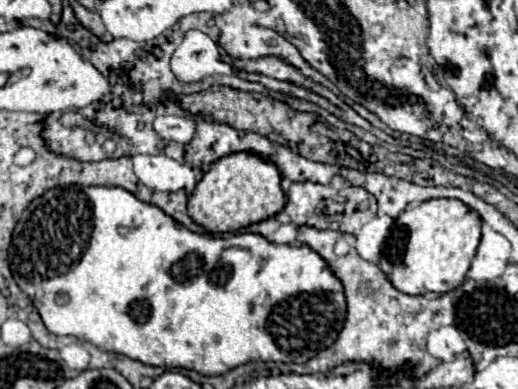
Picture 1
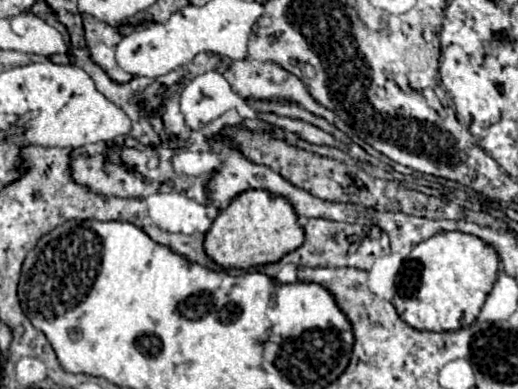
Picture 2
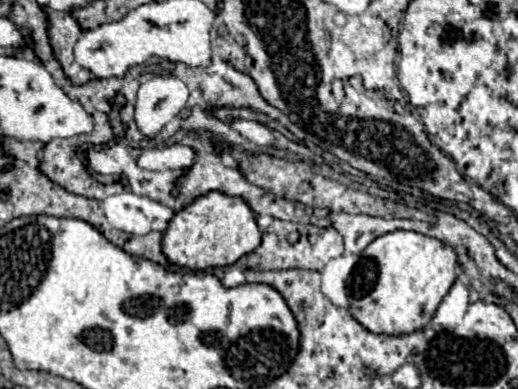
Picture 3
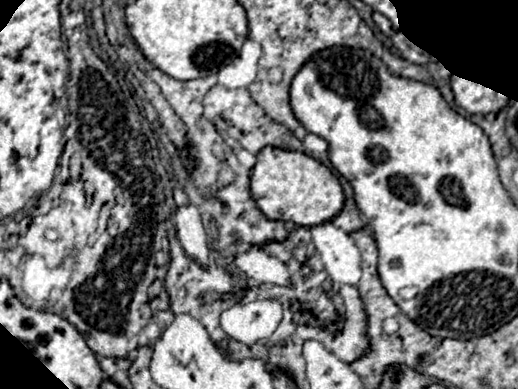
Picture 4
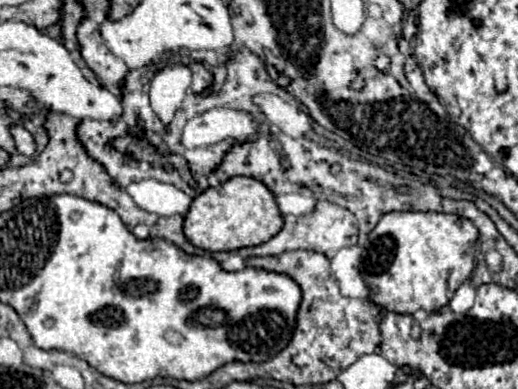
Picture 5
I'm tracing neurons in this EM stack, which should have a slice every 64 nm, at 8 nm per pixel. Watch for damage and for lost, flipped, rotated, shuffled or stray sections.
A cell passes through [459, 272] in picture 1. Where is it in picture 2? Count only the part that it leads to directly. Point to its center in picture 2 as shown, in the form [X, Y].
[443, 285]

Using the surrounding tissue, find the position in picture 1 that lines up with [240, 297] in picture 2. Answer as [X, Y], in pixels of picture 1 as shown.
[227, 262]

